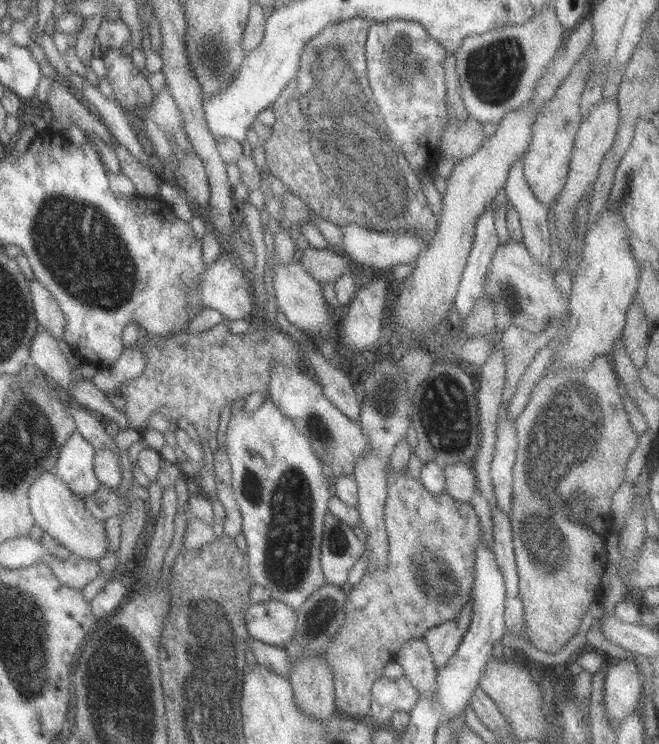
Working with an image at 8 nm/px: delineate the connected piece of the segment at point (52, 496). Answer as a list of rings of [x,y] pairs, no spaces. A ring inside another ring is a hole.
[[[53,471],[42,472],[29,485],[27,491],[28,510],[35,526],[42,532],[56,540],[70,554],[83,560],[98,562],[107,554],[107,539],[105,538],[104,524],[95,522],[83,508],[83,500],[73,494]]]

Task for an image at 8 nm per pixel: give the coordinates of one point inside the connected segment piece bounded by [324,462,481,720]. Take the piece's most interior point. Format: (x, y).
(431, 538)

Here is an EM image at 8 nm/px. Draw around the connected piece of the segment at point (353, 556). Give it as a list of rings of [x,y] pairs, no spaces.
[[[325,514],[323,518],[323,532],[320,542],[320,569],[324,583],[340,587],[346,581],[349,570],[363,554],[364,544],[353,533],[353,530],[343,522]]]

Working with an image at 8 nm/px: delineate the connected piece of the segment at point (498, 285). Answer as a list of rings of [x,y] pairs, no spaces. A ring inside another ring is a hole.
[[[509,240],[506,243],[500,243],[493,251],[485,271],[481,294],[486,294],[486,296],[492,298],[495,319],[494,335],[500,335],[510,324],[521,328],[527,336],[546,331],[547,324],[560,312],[566,310],[567,302],[567,298],[561,297],[561,293],[555,286],[552,277],[552,272],[541,266],[534,258],[531,258],[521,242]]]

